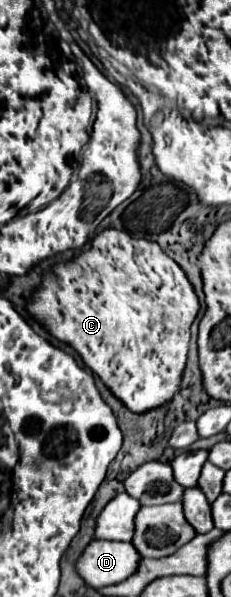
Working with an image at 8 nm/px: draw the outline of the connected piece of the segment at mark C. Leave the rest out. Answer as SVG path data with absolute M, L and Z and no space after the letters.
M105 230L91 240L91 250L83 252L73 262L57 264L45 274L41 288L29 299L27 310L57 340L73 342L71 346L83 362L101 376L129 410L137 404L157 408L179 392L191 338L189 328L199 312L199 302L185 272L161 252L159 244L135 240L121 230Z

